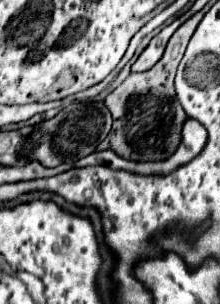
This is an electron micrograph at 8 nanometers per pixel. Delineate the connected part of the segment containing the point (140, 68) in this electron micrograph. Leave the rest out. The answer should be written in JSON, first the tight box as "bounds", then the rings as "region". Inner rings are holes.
{"bounds":[131,26,175,72],"region":[[[173,26],[163,28],[163,30],[149,42],[149,46],[141,52],[141,56],[137,58],[137,62],[133,64],[131,70],[133,70],[133,72],[145,72],[147,68],[153,68],[153,66],[161,60],[163,52],[165,52],[165,46],[167,46],[167,42],[169,42],[169,38],[171,38],[173,32],[175,32]]]}

